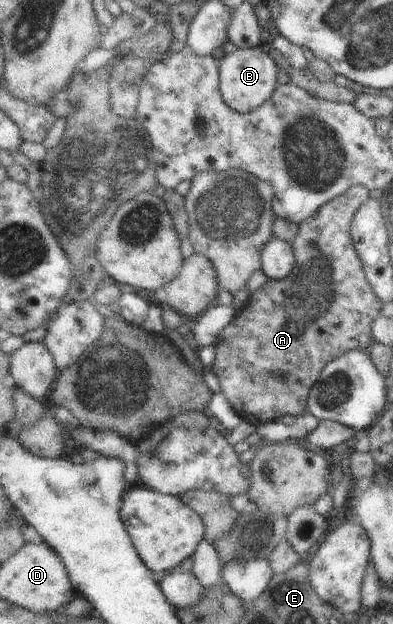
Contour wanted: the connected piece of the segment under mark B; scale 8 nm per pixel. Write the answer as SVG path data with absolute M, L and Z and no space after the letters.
M262 46L249 49L238 49L223 59L220 67L222 77L222 94L225 101L242 114L251 114L260 110L275 94L280 86L277 83L279 68L282 64L277 54L263 51Z

